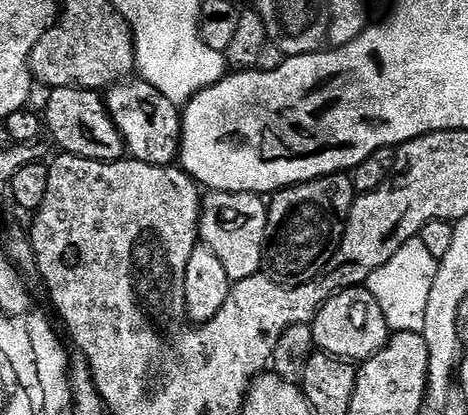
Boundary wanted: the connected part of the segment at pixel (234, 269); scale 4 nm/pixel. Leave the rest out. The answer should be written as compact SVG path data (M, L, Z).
M209 191L204 196L199 216L199 239L223 261L231 281L249 279L263 267L265 234L269 224L269 209L260 194L247 191Z

